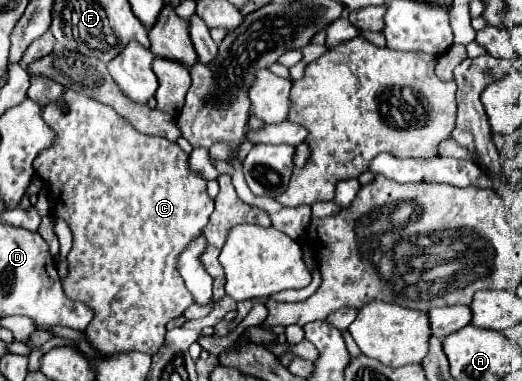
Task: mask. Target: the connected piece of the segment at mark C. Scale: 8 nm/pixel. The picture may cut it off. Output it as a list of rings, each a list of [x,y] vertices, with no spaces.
[[[66,90],[64,94],[64,100],[68,102],[68,112],[64,114],[60,110],[58,104],[48,104],[44,106],[42,110],[42,118],[44,122],[54,130],[56,138],[52,142],[52,146],[44,152],[40,152],[34,160],[34,168],[36,168],[36,174],[46,180],[50,184],[50,214],[52,216],[60,216],[68,222],[70,230],[72,230],[72,236],[74,236],[74,244],[72,244],[72,250],[68,254],[68,278],[62,280],[62,286],[64,286],[64,294],[76,302],[82,302],[86,304],[92,312],[94,312],[94,318],[92,322],[86,326],[84,334],[86,334],[86,340],[88,344],[100,352],[100,354],[110,354],[110,352],[126,352],[126,350],[140,350],[140,352],[146,352],[146,354],[156,354],[164,340],[166,340],[166,324],[178,316],[184,314],[184,310],[188,306],[194,304],[194,298],[192,294],[188,292],[182,276],[178,274],[176,270],[176,256],[178,252],[182,252],[182,248],[190,242],[190,238],[198,236],[202,232],[202,228],[206,226],[208,222],[208,216],[210,212],[214,210],[214,202],[208,198],[206,194],[206,180],[200,178],[200,176],[194,176],[192,172],[188,172],[186,168],[186,154],[184,150],[174,144],[174,142],[168,142],[166,138],[158,138],[158,136],[146,136],[142,132],[138,132],[130,122],[126,122],[122,116],[118,116],[114,112],[114,108],[98,102],[98,100],[92,100],[92,98],[86,98],[78,92],[72,92],[72,90]]]

